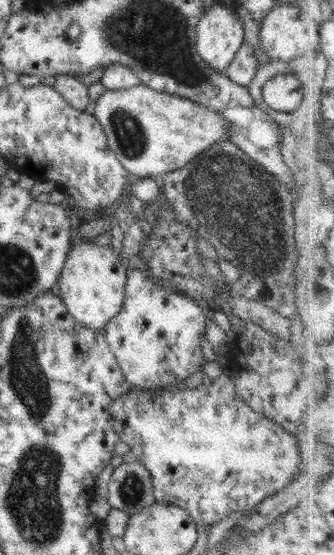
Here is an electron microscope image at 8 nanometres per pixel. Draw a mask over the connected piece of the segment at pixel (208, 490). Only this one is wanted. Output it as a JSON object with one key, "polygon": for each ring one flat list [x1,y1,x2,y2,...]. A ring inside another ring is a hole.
{"polygon":[[222,374,209,387,200,384,189,389,181,381,156,391,132,389,112,400,108,415,108,423,119,440,131,448,137,462,151,473,156,502,182,508,197,525,212,526,237,511,253,512,261,501,287,487,301,465,297,435,286,433,277,422,246,405,238,397,230,375]]}

